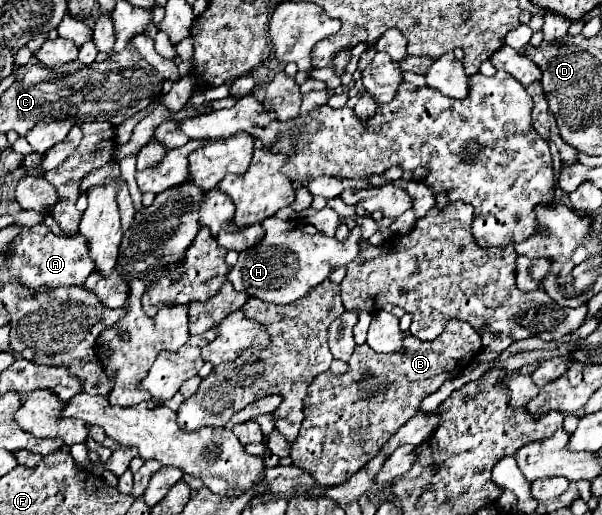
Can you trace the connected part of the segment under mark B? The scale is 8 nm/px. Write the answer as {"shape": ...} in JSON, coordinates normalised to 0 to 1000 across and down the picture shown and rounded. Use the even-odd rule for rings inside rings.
{"shape":[[[757,617],[744,621],[741,641],[718,664],[701,664],[691,652],[674,652],[671,664],[674,664],[671,676],[651,687],[628,687],[611,668],[591,672],[585,695],[578,699],[578,718],[571,726],[535,722],[525,738],[518,738],[512,769],[505,777],[505,819],[498,843],[482,862],[482,889],[488,905],[515,917],[532,944],[571,940],[575,924],[585,924],[611,893],[618,893],[631,878],[631,870],[645,858],[645,850],[654,847],[694,800],[698,781],[711,765],[721,765],[738,746],[741,734],[754,734],[774,711],[781,711],[784,695],[801,676],[801,656],[794,652],[794,645],[787,645],[781,629],[764,625]],[[598,757],[631,757],[631,761],[625,761],[615,773],[605,773]]]}

